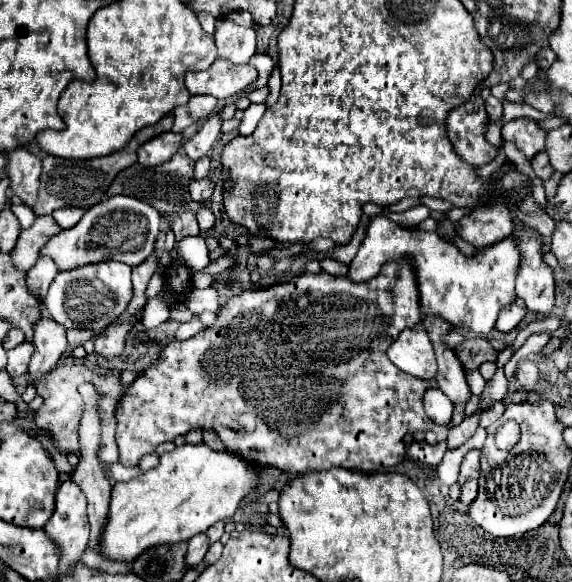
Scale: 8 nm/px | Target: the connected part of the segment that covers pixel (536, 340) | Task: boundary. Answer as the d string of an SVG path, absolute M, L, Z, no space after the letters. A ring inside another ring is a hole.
M541 332L530 335L521 348L512 355L510 362L505 365L504 373L506 378L510 380L513 377L519 361L524 360L524 358L531 354L539 353L548 343L551 335L551 332Z

